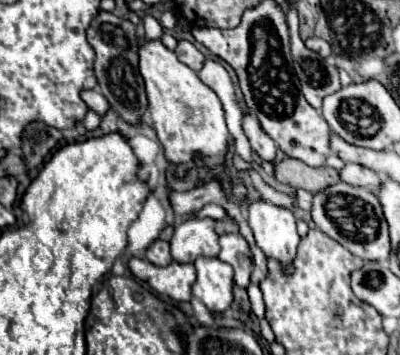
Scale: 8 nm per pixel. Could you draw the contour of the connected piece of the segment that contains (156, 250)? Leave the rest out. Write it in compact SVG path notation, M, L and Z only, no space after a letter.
M162 239L154 241L154 243L148 247L148 251L146 251L144 257L146 257L150 263L160 265L160 267L170 265L170 263L172 263L172 255L170 255L170 245L168 245L168 241L162 241Z

